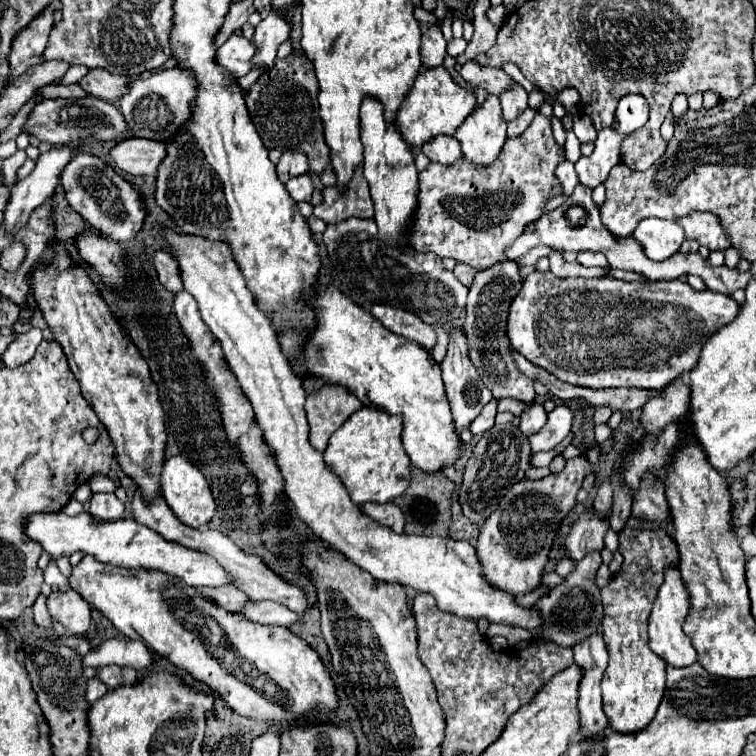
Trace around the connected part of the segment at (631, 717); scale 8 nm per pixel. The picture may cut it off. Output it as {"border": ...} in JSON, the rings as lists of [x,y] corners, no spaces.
{"border":[[[631,529],[619,533],[619,551],[625,557],[621,571],[613,575],[607,587],[601,589],[603,599],[603,639],[609,651],[609,667],[603,675],[603,711],[615,731],[637,731],[649,723],[661,703],[665,689],[665,661],[659,659],[647,645],[647,617],[653,599],[663,583],[665,567],[679,565],[677,543],[667,531]]]}

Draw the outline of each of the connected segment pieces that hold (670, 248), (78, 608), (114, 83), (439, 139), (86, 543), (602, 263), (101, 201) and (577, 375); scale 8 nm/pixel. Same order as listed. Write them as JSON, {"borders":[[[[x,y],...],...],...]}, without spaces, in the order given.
{"borders":[[[[651,217],[651,219],[643,219],[635,227],[633,239],[643,247],[649,259],[663,261],[679,251],[685,235],[677,221],[663,221]]],[[[73,589],[53,591],[47,597],[47,609],[53,621],[61,623],[71,633],[85,633],[91,623],[91,607]]],[[[91,69],[79,83],[87,95],[111,101],[111,99],[121,99],[127,89],[127,77],[113,75],[105,69]]],[[[437,135],[431,141],[421,145],[421,153],[425,153],[431,161],[437,163],[455,163],[457,159],[461,159],[461,143],[457,143],[455,137],[451,135]]],[[[63,511],[53,515],[33,515],[27,523],[27,535],[43,545],[43,549],[51,555],[51,559],[69,557],[77,551],[85,555],[93,555],[101,563],[125,567],[125,569],[147,569],[147,571],[161,571],[167,575],[175,575],[183,579],[191,587],[221,587],[229,585],[229,575],[217,565],[215,559],[209,559],[205,553],[181,547],[171,543],[151,531],[149,527],[139,525],[135,519],[117,519],[117,521],[97,521],[89,513],[79,513],[75,517],[65,515]]],[[[585,251],[585,253],[577,253],[577,261],[585,267],[607,267],[607,259],[601,253],[593,253],[593,251]]],[[[77,153],[61,173],[61,183],[69,207],[77,211],[89,227],[111,241],[127,241],[135,237],[145,219],[145,205],[141,195],[131,187],[129,181],[119,177],[111,167],[107,167],[99,157],[91,153]]],[[[533,271],[521,283],[517,297],[511,301],[507,317],[507,337],[511,347],[525,359],[553,373],[559,381],[589,389],[637,387],[663,389],[685,373],[693,371],[703,343],[721,327],[739,315],[735,299],[711,289],[695,291],[685,281],[627,283],[613,277],[559,279],[549,271]]]]}

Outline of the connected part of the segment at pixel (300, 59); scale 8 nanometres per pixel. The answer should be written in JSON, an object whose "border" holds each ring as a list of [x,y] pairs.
{"border":[[[291,53],[283,61],[277,59],[275,67],[251,85],[245,103],[267,149],[301,151],[309,157],[309,169],[319,175],[329,165],[329,147],[323,139],[317,91],[317,79],[307,57]]]}

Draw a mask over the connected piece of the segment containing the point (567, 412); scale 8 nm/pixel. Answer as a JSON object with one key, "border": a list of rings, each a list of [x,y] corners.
{"border":[[[565,403],[557,405],[549,413],[545,427],[529,439],[533,453],[535,451],[549,451],[549,449],[557,447],[567,437],[567,433],[571,431],[571,425],[573,425],[573,409]]]}

